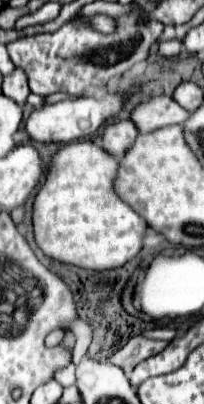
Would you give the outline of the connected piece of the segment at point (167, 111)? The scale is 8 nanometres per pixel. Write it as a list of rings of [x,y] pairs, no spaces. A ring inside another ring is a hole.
[[[160,95],[136,105],[130,113],[130,119],[136,125],[138,133],[150,133],[166,125],[184,123],[188,119],[188,111],[184,111],[172,97]]]

